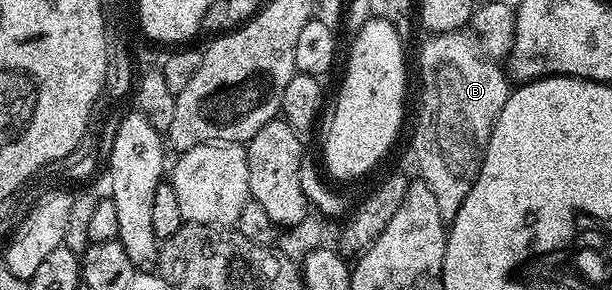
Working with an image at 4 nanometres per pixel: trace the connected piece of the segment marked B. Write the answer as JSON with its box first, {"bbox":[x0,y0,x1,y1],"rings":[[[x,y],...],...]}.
{"bbox":[414,29,512,225],"rings":[[[463,29],[431,34],[418,59],[422,66],[422,108],[418,111],[418,128],[414,131],[414,159],[422,174],[419,175],[421,182],[432,189],[442,222],[447,225],[453,223],[456,213],[460,213],[464,197],[468,197],[472,185],[478,180],[492,129],[512,90],[507,72],[503,68],[502,72],[492,60],[482,56],[481,45],[468,32],[469,30]]]}

